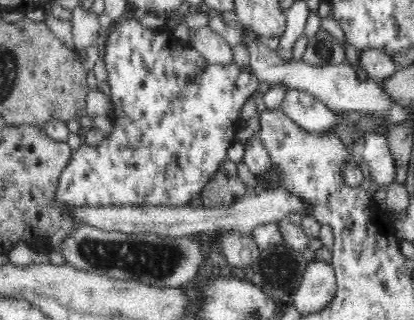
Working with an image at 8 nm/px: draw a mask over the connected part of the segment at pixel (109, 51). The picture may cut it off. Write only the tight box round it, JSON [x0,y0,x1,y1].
[55,17,259,208]

